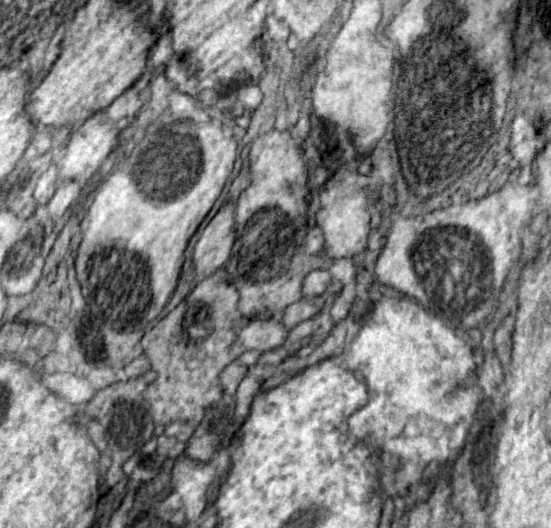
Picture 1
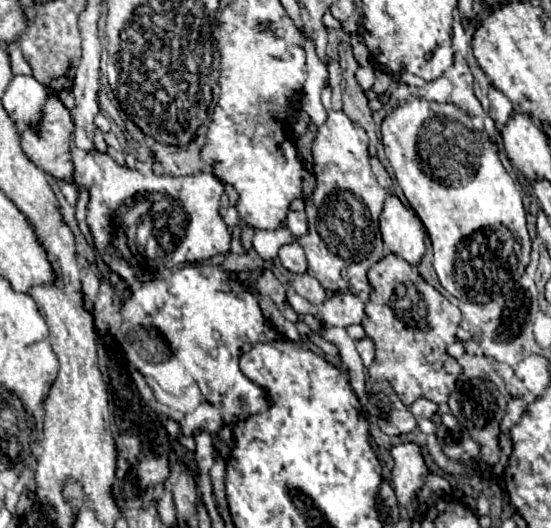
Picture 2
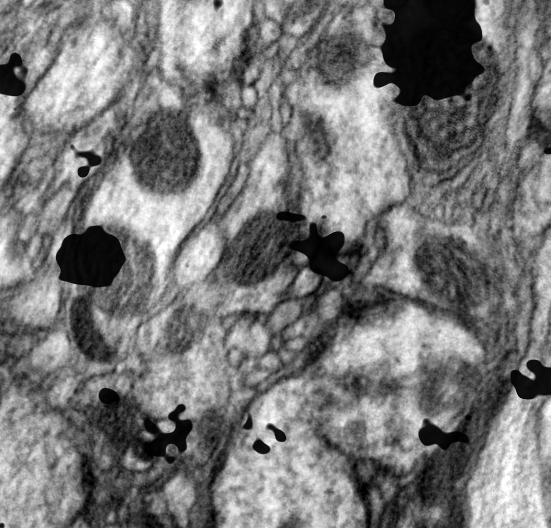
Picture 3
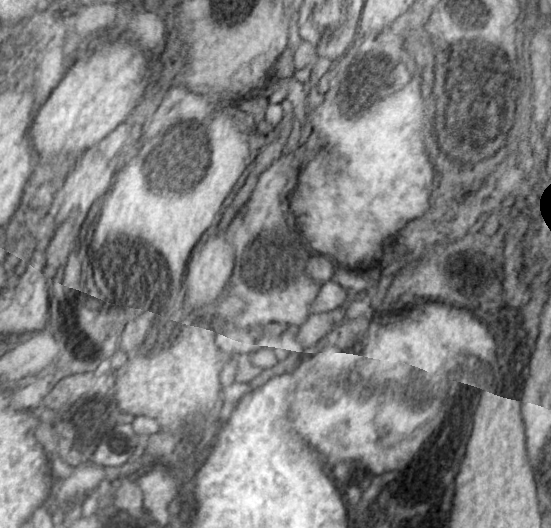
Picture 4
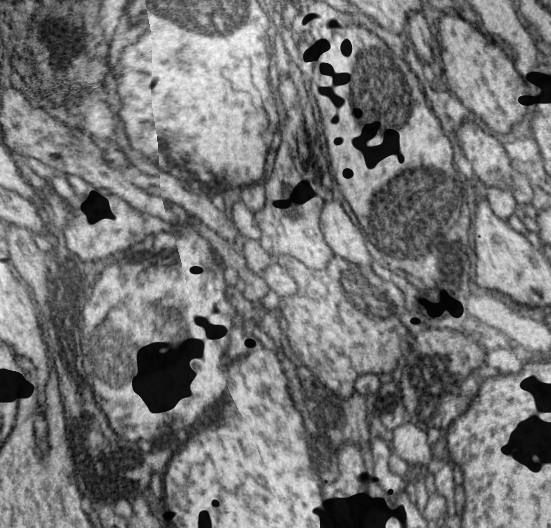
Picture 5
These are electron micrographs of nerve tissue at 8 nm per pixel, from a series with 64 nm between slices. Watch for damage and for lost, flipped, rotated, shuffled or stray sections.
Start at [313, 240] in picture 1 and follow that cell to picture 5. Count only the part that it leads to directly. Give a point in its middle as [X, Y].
[255, 199]

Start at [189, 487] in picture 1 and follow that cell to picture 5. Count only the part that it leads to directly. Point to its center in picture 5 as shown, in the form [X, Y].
[352, 468]

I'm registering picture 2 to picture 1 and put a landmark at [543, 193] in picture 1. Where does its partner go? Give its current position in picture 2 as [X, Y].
[59, 153]

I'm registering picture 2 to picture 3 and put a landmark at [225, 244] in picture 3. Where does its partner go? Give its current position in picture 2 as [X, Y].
[381, 225]

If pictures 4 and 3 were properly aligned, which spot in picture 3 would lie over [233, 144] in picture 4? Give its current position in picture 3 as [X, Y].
[217, 132]

